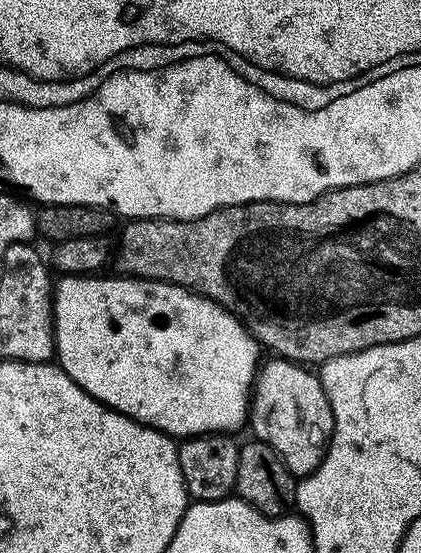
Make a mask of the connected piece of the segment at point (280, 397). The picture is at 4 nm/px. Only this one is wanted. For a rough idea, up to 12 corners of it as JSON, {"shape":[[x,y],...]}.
{"shape":[[310,367],[258,369],[248,425],[296,478],[324,460],[333,412]]}

